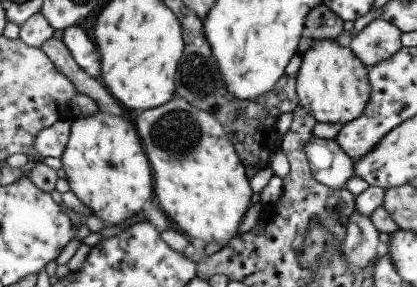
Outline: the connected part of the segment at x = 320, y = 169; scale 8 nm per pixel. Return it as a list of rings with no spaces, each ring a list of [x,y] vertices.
[[[311,136],[305,142],[304,154],[317,182],[337,192],[344,190],[345,181],[353,176],[353,163],[333,138]]]

